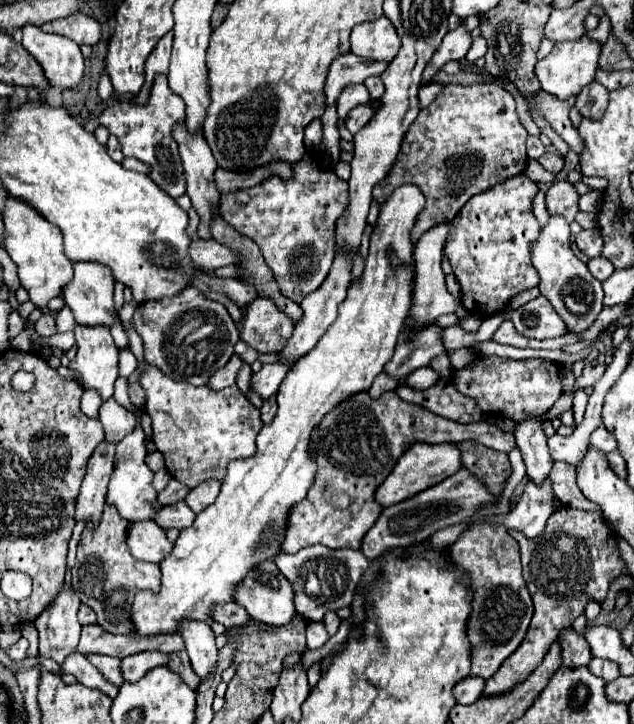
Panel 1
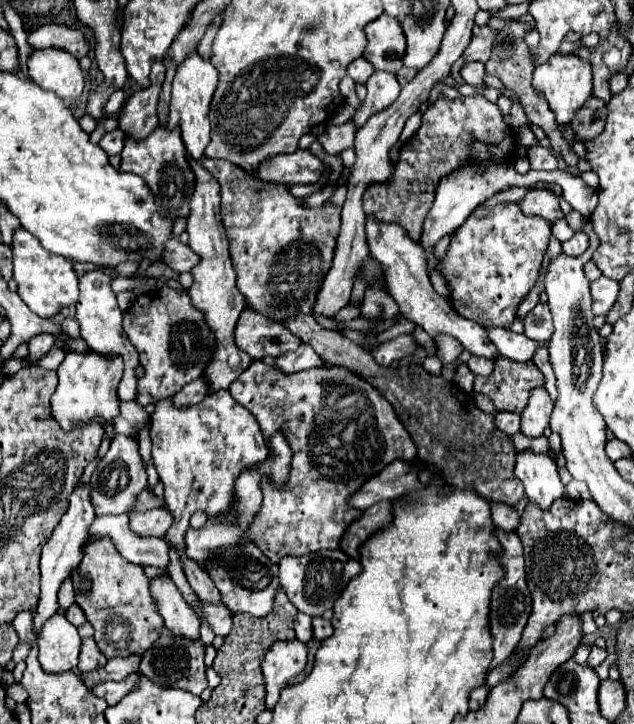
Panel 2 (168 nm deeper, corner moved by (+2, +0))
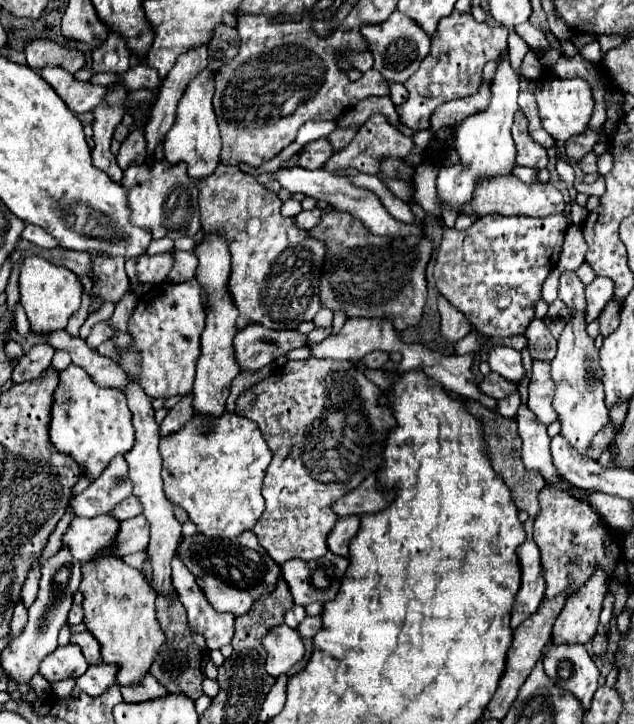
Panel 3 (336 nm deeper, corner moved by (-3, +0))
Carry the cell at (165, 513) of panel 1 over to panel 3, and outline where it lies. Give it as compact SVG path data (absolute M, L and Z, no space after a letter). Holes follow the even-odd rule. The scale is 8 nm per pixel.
M142 514L120 522L120 534L116 534L116 548L112 548L110 556L122 558L126 554L144 550L148 544L148 534L150 526Z

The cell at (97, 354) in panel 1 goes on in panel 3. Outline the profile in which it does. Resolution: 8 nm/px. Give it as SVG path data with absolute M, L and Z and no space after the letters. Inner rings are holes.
M70 364L60 372L60 382L54 390L48 436L58 452L72 456L84 468L84 476L90 482L96 480L114 456L126 454L134 446L132 414L124 392L98 388L80 366Z

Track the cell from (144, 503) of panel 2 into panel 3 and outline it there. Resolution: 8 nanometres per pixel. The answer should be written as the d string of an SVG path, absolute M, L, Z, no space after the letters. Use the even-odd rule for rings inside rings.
M126 498L124 502L120 502L120 506L116 506L114 510L112 510L112 518L116 518L116 520L128 520L130 516L138 516L138 514L142 514L142 506L140 506L140 502L138 502L138 498Z

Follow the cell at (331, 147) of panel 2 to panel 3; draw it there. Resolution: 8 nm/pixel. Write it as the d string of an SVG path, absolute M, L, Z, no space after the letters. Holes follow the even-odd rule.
M320 138L320 140L314 140L308 146L304 146L296 164L306 170L318 170L328 162L330 156L332 156L330 142L326 138Z

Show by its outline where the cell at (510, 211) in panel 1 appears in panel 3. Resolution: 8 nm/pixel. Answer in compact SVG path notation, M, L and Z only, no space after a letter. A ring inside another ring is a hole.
M488 214L464 232L444 226L444 238L434 266L436 288L484 336L520 336L534 320L534 306L542 298L540 288L546 276L558 264L566 228L568 218L564 214L546 218Z

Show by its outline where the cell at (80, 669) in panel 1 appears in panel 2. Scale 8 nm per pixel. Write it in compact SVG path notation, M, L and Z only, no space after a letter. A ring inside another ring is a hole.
M133 674L123 682L99 682L97 686L91 688L91 692L99 698L105 698L107 704L117 704L137 684L137 680L139 680L139 674Z

